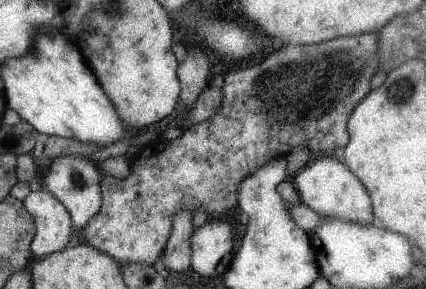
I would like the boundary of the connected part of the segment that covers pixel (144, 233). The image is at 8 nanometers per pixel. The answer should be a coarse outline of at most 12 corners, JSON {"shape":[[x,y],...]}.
{"shape":[[378,33],[223,71],[221,106],[102,175],[85,243],[151,266],[172,217],[236,207],[293,148],[329,156]]}

